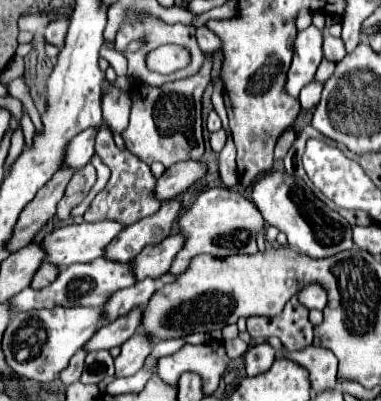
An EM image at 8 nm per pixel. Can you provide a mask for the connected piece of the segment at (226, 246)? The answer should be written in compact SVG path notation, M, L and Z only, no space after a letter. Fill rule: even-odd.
M209 188L199 194L195 204L177 220L179 232L187 236L183 250L177 254L171 266L171 274L179 276L191 264L191 258L199 254L211 254L225 258L231 254L255 254L257 238L265 230L265 220L249 198L233 188Z

